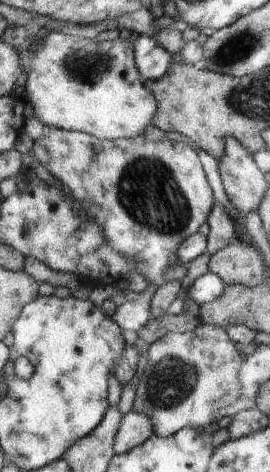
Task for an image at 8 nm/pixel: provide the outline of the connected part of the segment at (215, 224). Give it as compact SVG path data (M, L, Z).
M220 203L214 205L212 215L207 219L207 222L210 225L210 233L207 237L208 248L205 253L212 256L235 239L235 227L231 216Z

